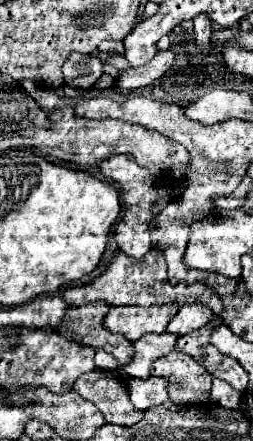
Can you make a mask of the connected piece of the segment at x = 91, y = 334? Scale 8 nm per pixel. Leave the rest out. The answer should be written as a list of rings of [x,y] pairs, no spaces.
[[[88,303],[80,307],[68,307],[64,321],[60,325],[60,335],[78,341],[82,345],[100,347],[114,355],[120,365],[132,361],[132,343],[124,339],[120,333],[112,333],[104,327],[104,315],[108,313],[110,305],[106,303]]]

